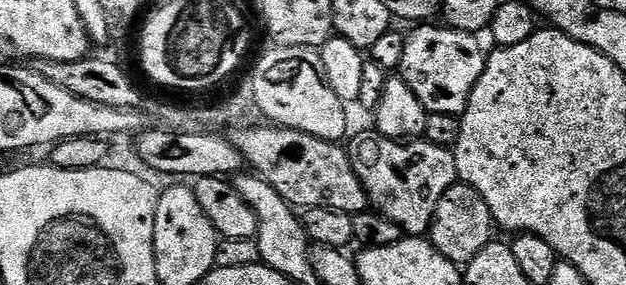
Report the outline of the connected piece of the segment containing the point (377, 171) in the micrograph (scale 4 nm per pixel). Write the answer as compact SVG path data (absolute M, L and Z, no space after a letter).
M371 132L360 135L348 146L348 153L360 184L364 184L369 205L397 224L406 236L422 236L429 231L436 204L459 181L453 153L425 140L405 142Z

